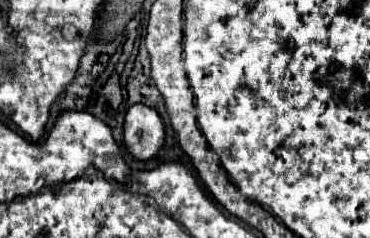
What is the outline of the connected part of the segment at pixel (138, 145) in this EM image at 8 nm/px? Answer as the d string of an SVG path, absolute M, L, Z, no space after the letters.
M134 104L124 120L124 144L132 158L150 160L164 144L164 124L158 112L146 104Z

